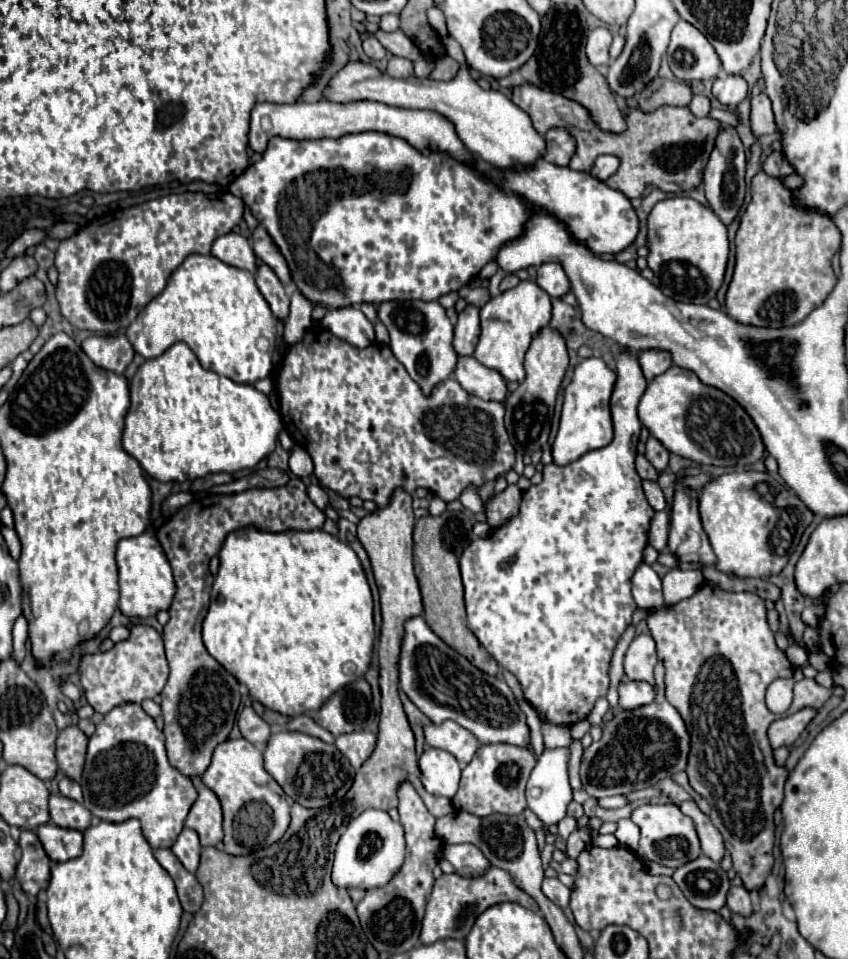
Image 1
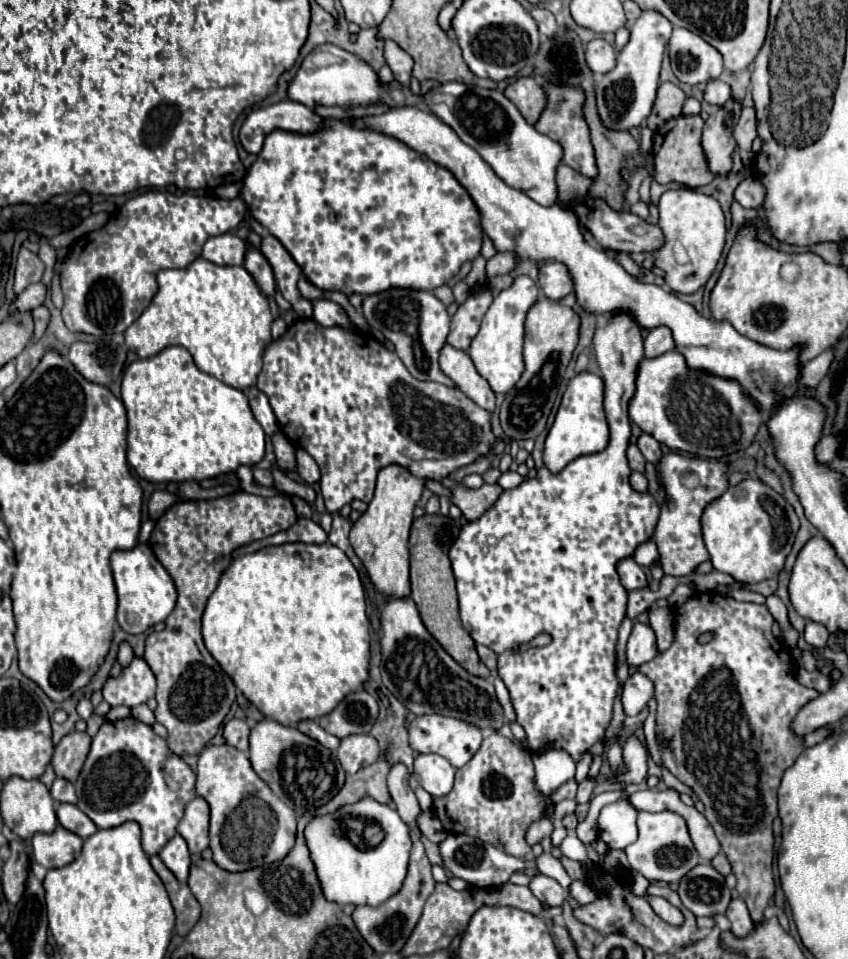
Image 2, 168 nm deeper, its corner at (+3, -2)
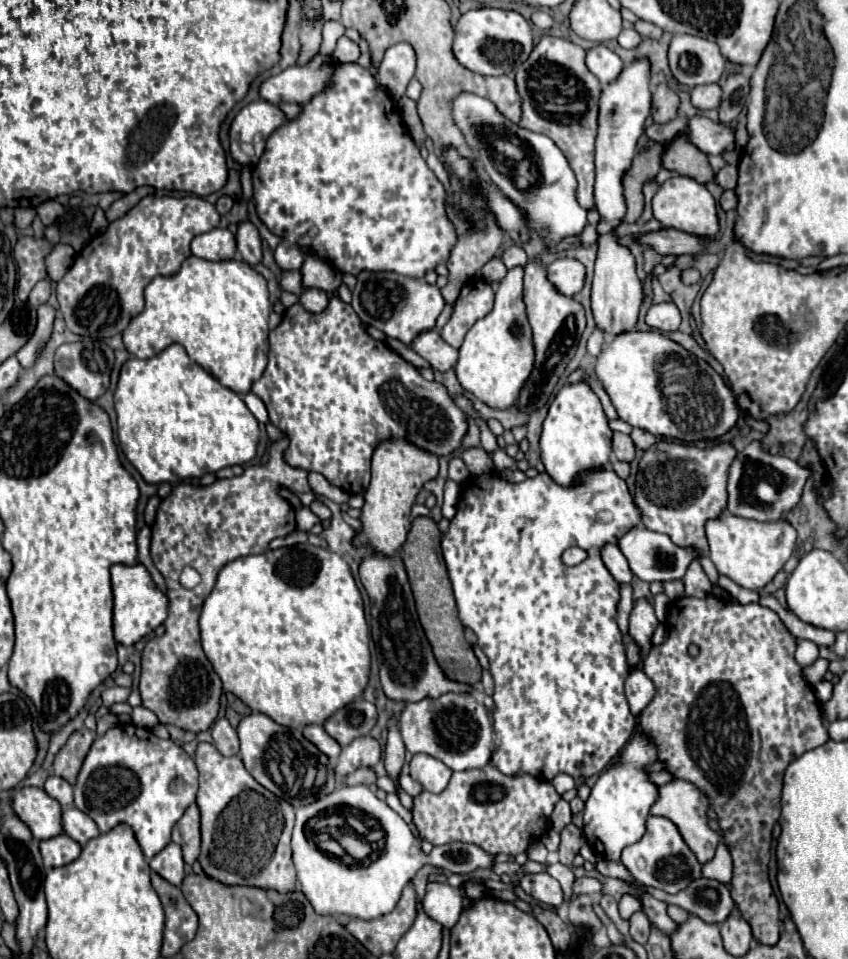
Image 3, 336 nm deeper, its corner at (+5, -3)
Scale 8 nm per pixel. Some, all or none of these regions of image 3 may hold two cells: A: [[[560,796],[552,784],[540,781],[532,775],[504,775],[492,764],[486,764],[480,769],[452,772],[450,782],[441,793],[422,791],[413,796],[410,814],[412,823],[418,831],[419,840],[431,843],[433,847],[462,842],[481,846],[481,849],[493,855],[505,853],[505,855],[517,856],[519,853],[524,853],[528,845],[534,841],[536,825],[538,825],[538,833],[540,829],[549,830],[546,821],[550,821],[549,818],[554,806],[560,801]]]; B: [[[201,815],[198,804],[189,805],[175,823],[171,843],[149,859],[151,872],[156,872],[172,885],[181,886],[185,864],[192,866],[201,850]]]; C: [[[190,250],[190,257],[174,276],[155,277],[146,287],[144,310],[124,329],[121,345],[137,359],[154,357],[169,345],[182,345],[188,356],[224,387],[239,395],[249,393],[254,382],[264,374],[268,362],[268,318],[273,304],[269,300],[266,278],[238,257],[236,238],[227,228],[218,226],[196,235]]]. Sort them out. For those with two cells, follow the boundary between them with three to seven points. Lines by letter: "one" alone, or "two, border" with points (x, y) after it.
A: one
B: two, border (171, 842), (175, 842), (181, 849), (185, 863)
C: two, border (191, 254), (208, 260), (237, 257)

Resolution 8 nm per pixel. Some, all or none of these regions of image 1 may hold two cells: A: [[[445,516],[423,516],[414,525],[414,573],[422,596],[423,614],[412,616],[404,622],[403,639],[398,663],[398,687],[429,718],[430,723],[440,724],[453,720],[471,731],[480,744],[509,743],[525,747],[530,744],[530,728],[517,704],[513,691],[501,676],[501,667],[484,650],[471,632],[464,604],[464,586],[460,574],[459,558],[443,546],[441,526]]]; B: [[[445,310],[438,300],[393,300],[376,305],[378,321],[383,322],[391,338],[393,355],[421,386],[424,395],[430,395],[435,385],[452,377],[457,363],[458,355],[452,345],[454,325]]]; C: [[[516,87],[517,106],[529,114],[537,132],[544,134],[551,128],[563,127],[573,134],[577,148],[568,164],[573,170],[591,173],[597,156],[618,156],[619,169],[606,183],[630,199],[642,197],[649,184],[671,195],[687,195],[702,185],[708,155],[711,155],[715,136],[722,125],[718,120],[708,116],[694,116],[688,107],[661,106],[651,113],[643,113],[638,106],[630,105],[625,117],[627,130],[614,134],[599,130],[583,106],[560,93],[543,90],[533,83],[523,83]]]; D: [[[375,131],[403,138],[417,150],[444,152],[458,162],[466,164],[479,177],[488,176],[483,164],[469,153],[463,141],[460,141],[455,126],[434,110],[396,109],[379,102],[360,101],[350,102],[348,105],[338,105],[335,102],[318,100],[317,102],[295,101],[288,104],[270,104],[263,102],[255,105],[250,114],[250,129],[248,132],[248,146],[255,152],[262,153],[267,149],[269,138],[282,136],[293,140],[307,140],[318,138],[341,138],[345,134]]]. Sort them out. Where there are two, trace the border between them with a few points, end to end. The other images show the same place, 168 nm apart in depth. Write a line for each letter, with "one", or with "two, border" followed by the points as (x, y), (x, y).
A: two, border (422, 615), (424, 621), (457, 652), (461, 653), (482, 671), (490, 675), (500, 675)
B: one
C: one
D: one

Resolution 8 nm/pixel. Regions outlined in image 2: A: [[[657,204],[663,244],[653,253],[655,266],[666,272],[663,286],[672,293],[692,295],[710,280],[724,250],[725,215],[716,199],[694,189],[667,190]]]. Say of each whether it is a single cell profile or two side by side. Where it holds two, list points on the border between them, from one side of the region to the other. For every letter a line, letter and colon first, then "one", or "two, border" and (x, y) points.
A: one

